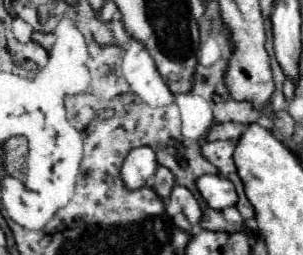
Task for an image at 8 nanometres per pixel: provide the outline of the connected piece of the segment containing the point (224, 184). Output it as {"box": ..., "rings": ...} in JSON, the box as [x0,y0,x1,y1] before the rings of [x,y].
{"box":[195,175,237,211],"rings":[[[201,175],[195,181],[195,187],[199,189],[199,193],[207,201],[207,205],[213,209],[221,211],[221,209],[237,203],[237,193],[235,193],[233,183],[221,175]]]}

